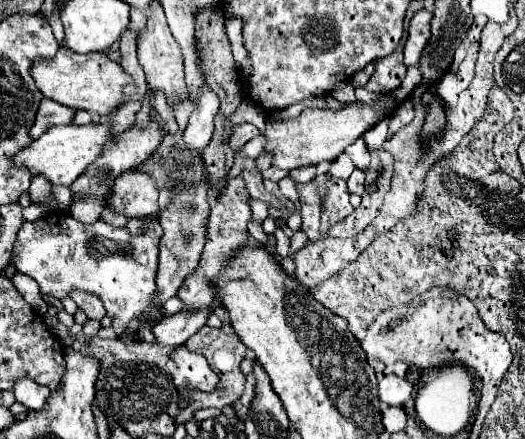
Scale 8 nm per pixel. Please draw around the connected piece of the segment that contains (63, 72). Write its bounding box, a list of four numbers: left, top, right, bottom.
[33,47,133,115]

